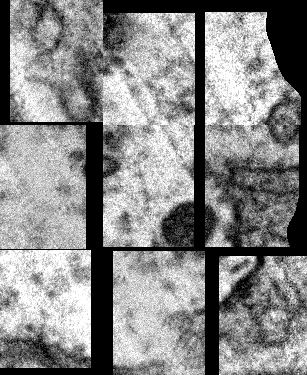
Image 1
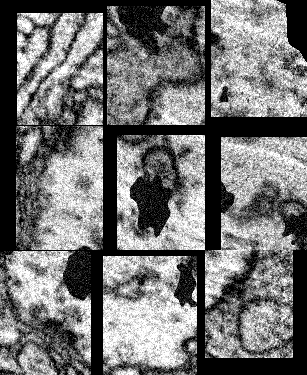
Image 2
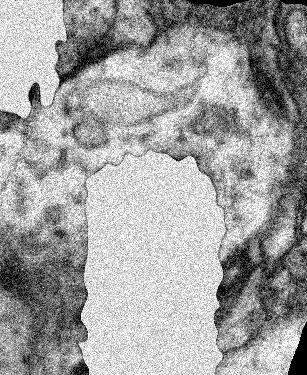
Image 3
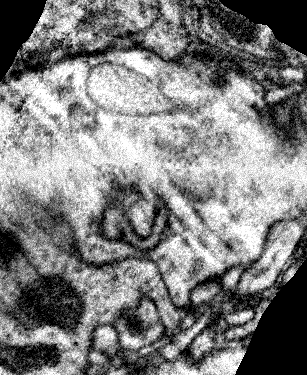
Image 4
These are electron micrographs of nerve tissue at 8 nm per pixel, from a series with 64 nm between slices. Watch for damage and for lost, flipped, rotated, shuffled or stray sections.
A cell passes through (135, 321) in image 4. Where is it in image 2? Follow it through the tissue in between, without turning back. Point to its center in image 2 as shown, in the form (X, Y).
(97, 71)

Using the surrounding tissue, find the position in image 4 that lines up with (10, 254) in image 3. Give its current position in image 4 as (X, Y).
(17, 220)

